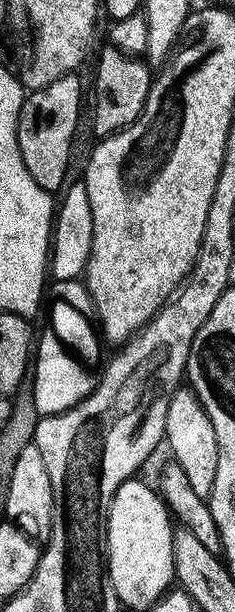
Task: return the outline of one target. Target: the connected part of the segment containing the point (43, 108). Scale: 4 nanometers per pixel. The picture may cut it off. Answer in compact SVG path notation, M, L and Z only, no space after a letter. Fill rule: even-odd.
M70 73L51 81L51 85L43 89L28 92L17 118L17 140L21 156L25 159L25 164L29 167L37 184L50 193L57 193L57 190L60 192L66 186L65 174L69 171L73 134L76 133L77 122L81 119L81 79L79 76L80 74Z

